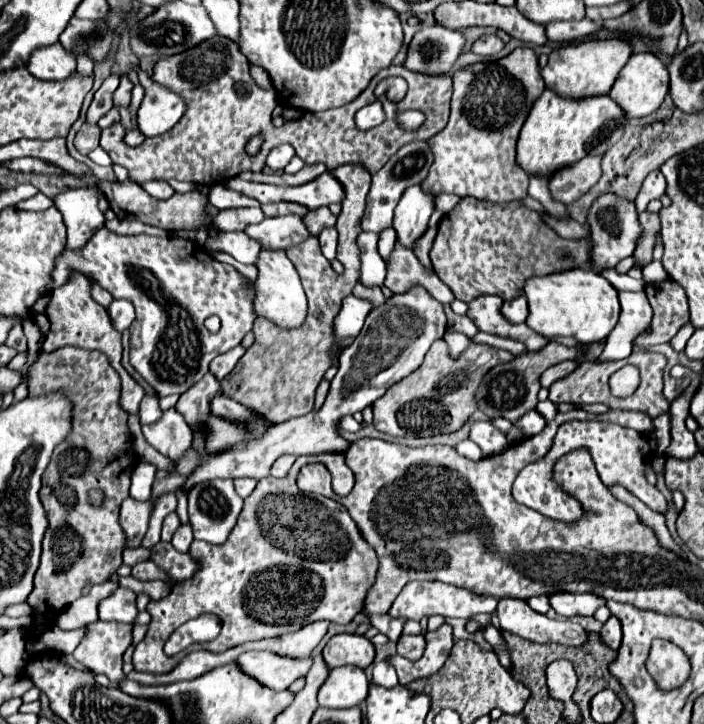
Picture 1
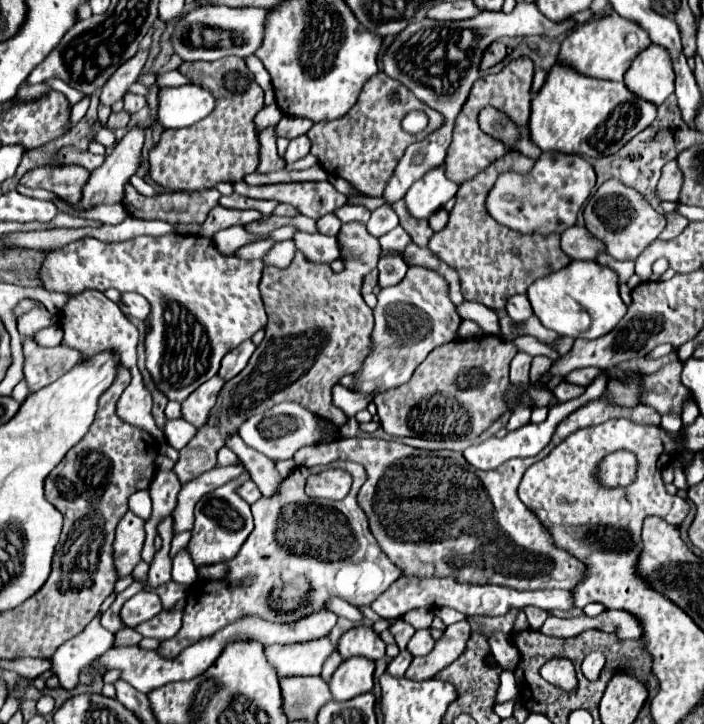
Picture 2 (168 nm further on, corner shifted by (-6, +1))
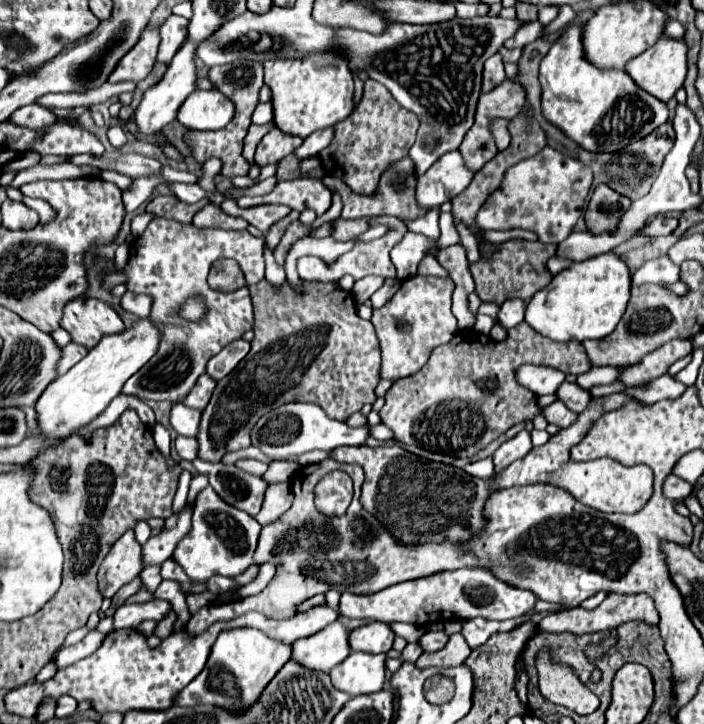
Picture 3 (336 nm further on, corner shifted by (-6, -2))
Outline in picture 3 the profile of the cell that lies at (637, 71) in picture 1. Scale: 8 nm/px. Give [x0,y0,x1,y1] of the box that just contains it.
[626,37,688,103]

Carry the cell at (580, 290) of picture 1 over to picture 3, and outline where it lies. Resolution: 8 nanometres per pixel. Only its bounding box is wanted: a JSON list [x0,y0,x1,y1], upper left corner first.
[526,251,632,341]

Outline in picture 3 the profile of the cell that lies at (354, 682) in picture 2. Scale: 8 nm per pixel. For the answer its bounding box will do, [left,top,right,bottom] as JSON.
[330,651,386,695]

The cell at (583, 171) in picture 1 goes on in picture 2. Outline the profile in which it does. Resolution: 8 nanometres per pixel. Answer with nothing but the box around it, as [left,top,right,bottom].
[488,152,596,234]

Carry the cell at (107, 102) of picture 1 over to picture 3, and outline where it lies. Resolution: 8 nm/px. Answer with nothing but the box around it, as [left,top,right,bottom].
[108,27,160,81]

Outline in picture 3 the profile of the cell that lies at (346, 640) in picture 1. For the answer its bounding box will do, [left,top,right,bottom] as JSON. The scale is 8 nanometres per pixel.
[350,623,394,653]

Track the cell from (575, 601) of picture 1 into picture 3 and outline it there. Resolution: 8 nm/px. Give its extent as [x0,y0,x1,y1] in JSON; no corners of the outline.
[340,569,536,625]

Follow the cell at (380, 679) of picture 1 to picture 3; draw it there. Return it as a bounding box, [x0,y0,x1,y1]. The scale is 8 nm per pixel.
[402,643,422,663]

